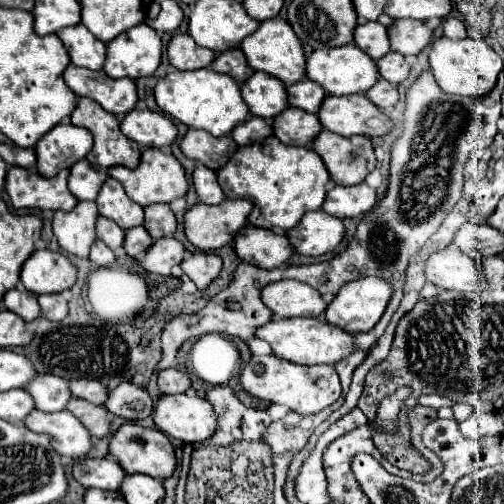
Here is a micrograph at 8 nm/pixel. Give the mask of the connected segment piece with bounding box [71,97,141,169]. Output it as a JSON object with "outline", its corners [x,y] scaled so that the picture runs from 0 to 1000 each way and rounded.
{"outline":[[[157,192],[153,212],[141,224],[141,244],[145,248],[161,248],[161,252],[169,252],[169,256],[181,260],[181,268],[188,276],[188,288],[181,296],[185,312],[177,319],[185,319],[185,327],[192,327],[192,331],[244,327],[244,331],[256,331],[256,335],[268,335],[276,327],[276,319],[280,319],[280,292],[268,280],[252,276],[240,264],[240,256],[236,256],[236,248],[240,248],[236,236],[228,228],[220,228],[216,220],[204,220],[204,212],[196,212],[196,204],[188,204],[185,196]]]}

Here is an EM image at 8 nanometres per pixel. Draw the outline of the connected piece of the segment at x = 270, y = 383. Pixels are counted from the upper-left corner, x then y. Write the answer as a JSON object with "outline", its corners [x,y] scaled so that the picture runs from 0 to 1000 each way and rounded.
{"outline":[[[546,704],[534,708],[502,708],[486,720],[478,740],[478,760],[486,776],[514,792],[530,792],[538,800],[569,804],[577,815],[589,819],[633,819],[645,808],[661,804],[677,788],[677,760],[665,728],[657,724],[585,724],[569,712],[554,712]]]}

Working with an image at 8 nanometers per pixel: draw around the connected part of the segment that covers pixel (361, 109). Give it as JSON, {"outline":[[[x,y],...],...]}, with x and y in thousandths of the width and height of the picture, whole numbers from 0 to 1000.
{"outline":[[[716,185],[688,192],[649,188],[629,232],[645,256],[681,272],[752,272],[780,256],[780,244],[764,220],[744,212],[744,204]]]}

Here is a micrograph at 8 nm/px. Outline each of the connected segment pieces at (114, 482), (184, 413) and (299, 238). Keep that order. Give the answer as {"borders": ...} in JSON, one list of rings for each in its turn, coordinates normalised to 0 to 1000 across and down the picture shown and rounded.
{"borders":[[[[220,907],[165,911],[145,927],[145,946],[173,970],[192,966],[208,974],[236,974],[244,962],[244,942],[252,938]]],[[[323,784],[304,815],[315,855],[363,879],[411,875],[431,847],[427,812],[391,784]]],[[[629,415],[601,427],[593,446],[569,458],[569,470],[585,490],[585,502],[633,510],[649,498],[661,498],[677,482],[685,470],[685,450],[673,431]]]]}

